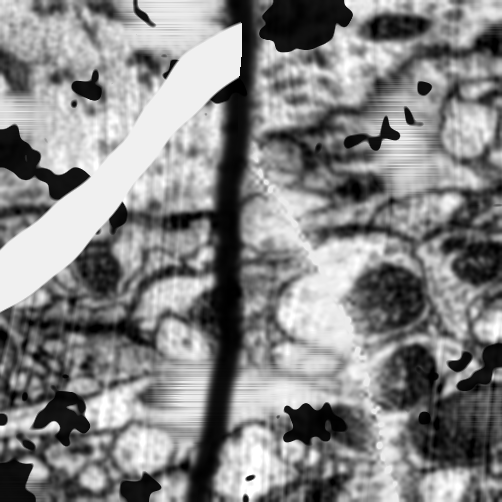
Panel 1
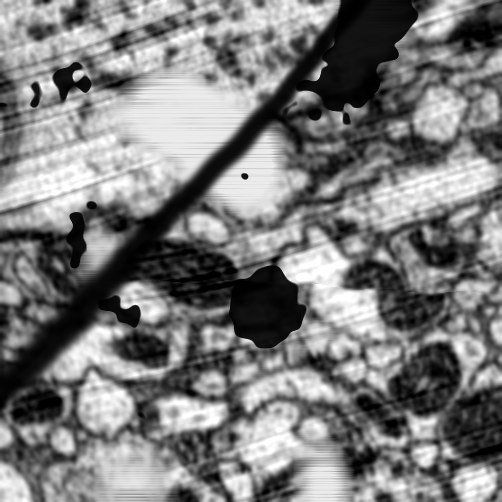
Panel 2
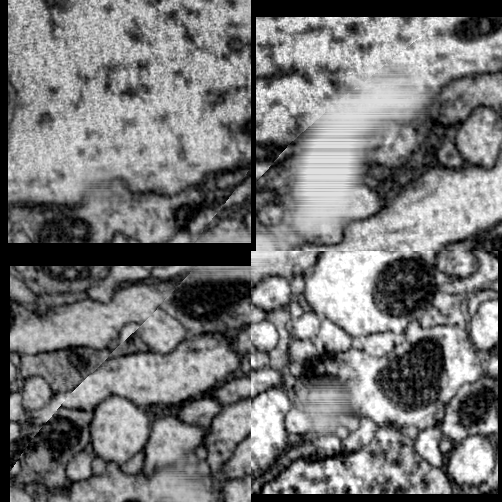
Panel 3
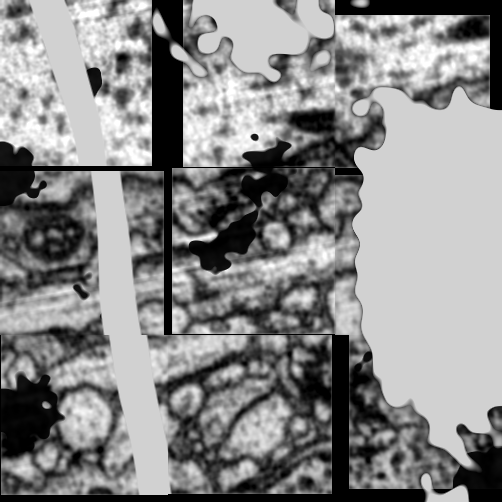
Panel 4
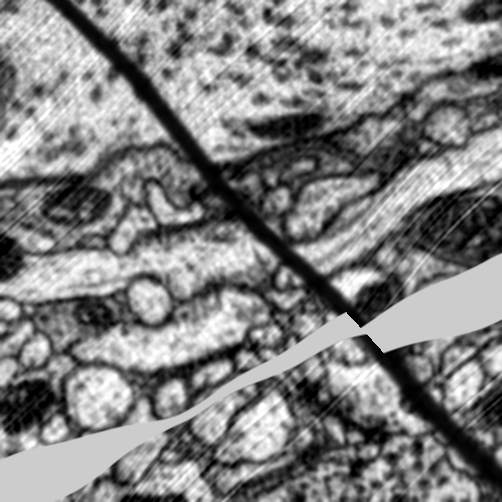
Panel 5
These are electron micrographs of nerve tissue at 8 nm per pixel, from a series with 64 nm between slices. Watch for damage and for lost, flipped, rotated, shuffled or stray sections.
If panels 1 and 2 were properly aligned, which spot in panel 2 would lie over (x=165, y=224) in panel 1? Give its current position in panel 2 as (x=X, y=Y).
(x=127, y=227)

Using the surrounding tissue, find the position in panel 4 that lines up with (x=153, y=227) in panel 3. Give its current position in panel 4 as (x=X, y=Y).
(x=177, y=221)

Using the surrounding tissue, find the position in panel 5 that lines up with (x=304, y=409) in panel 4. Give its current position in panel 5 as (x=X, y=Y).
(x=313, y=418)

